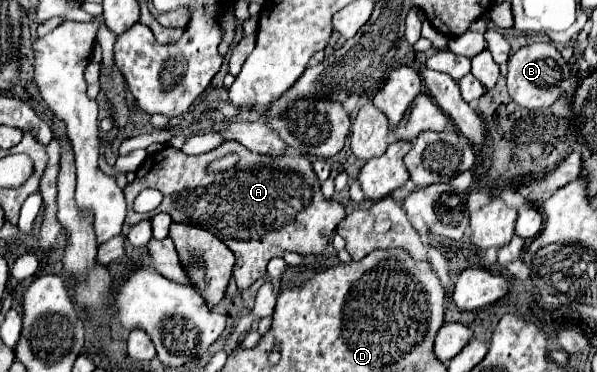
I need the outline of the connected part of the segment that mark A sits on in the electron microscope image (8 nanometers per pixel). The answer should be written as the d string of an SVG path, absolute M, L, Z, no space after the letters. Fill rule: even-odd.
M229 140L211 152L194 156L183 154L171 146L149 154L137 170L137 178L127 184L125 198L125 224L129 226L141 220L151 220L161 210L167 212L173 222L195 224L225 242L237 258L233 266L233 278L239 290L245 290L255 280L263 278L267 274L267 262L275 256L281 258L285 250L303 256L323 254L335 226L345 218L343 206L323 196L319 178L315 176L309 158L267 158L261 154L251 154L243 144L235 140ZM229 152L235 152L241 158L235 168L219 174L205 172L205 166L209 162ZM145 188L159 190L163 194L163 202L147 214L137 214L133 210L133 202Z

